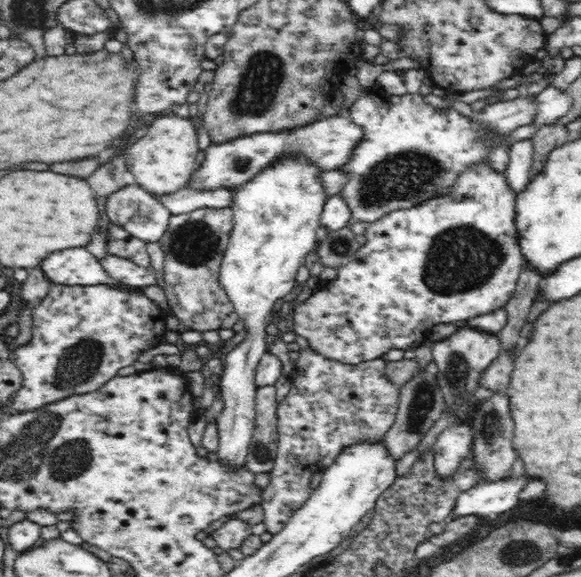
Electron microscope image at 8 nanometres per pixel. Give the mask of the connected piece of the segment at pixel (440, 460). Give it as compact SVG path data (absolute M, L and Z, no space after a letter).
M471 424L449 425L437 437L433 444L433 467L444 481L462 468L462 461L470 457L473 446Z

